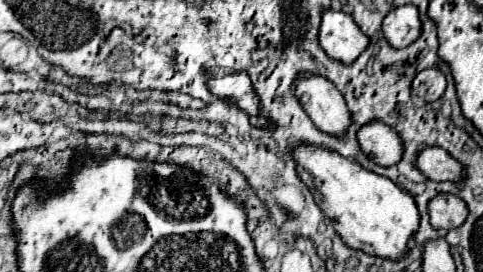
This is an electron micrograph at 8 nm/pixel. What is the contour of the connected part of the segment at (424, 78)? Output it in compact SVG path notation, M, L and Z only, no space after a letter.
M437 67L421 71L413 79L413 95L421 97L427 103L437 101L443 93L445 93L445 75Z

